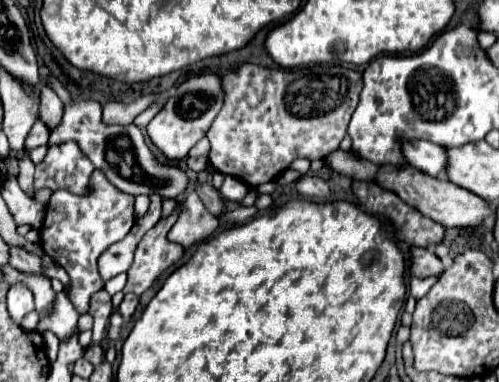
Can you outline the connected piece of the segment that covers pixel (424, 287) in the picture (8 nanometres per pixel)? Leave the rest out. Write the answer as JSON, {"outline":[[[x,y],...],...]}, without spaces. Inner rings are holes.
{"outline":[[[411,277],[409,281],[409,293],[416,298],[416,300],[419,300],[428,293],[436,281],[438,281],[438,277],[430,277],[430,279],[426,279],[426,281]]]}

